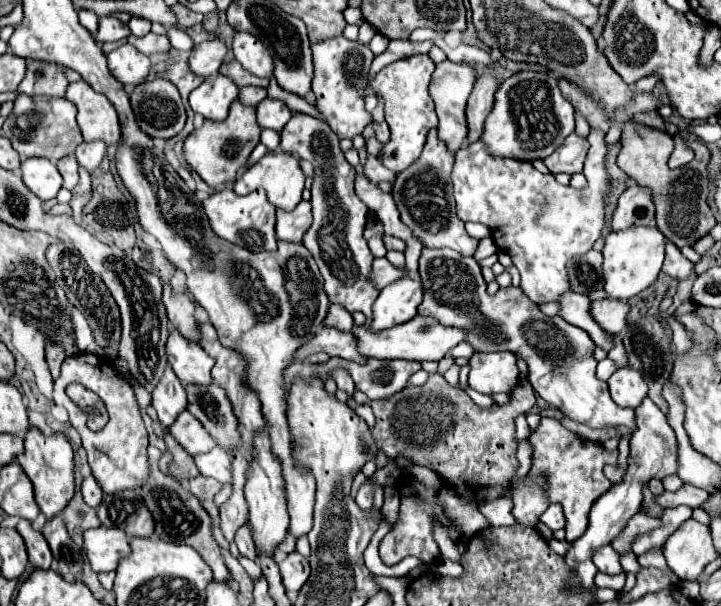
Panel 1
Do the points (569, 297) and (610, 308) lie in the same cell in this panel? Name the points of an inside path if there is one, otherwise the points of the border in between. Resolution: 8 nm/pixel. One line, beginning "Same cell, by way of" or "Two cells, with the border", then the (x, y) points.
Two cells, with the border (591, 302), (590, 315), (592, 315), (594, 321), (598, 322), (598, 325), (601, 325), (601, 328), (603, 330), (606, 330), (606, 333), (610, 334)

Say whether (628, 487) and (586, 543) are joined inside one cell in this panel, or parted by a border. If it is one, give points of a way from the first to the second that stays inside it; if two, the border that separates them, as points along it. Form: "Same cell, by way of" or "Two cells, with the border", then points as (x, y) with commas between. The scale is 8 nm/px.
Same cell, by way of (601, 513)

